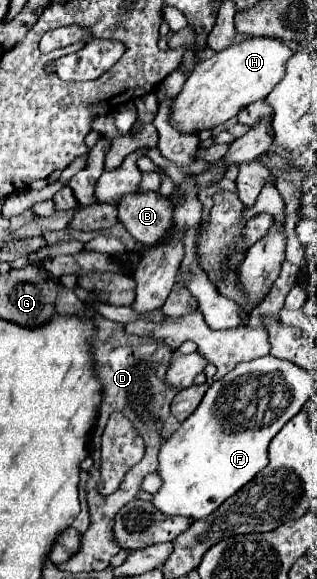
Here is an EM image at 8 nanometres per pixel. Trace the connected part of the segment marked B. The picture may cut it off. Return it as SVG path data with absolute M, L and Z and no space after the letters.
M157 193L123 195L117 211L125 229L143 245L159 245L171 235L171 201Z

